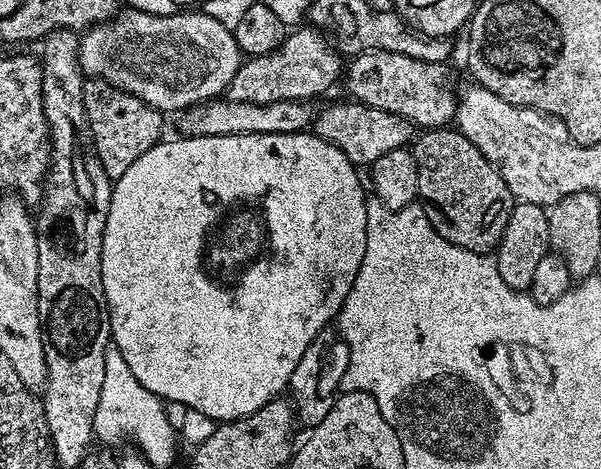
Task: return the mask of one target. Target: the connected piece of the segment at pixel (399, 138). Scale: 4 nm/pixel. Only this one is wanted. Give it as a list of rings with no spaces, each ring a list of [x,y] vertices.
[[[349,102],[350,104],[332,104],[322,112],[319,111],[312,121],[312,131],[322,136],[332,146],[344,150],[344,154],[356,166],[372,166],[388,150],[405,148],[415,139],[416,128],[400,114],[388,114],[388,110],[376,110],[367,104]]]

